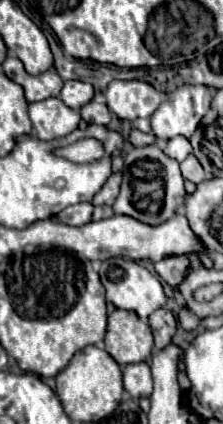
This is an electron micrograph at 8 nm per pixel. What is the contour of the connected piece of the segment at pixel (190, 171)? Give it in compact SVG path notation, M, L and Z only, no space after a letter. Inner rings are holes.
M189 155L183 163L181 163L181 173L185 179L193 181L193 183L201 183L205 179L205 171L201 167L201 163L195 159L195 155Z

